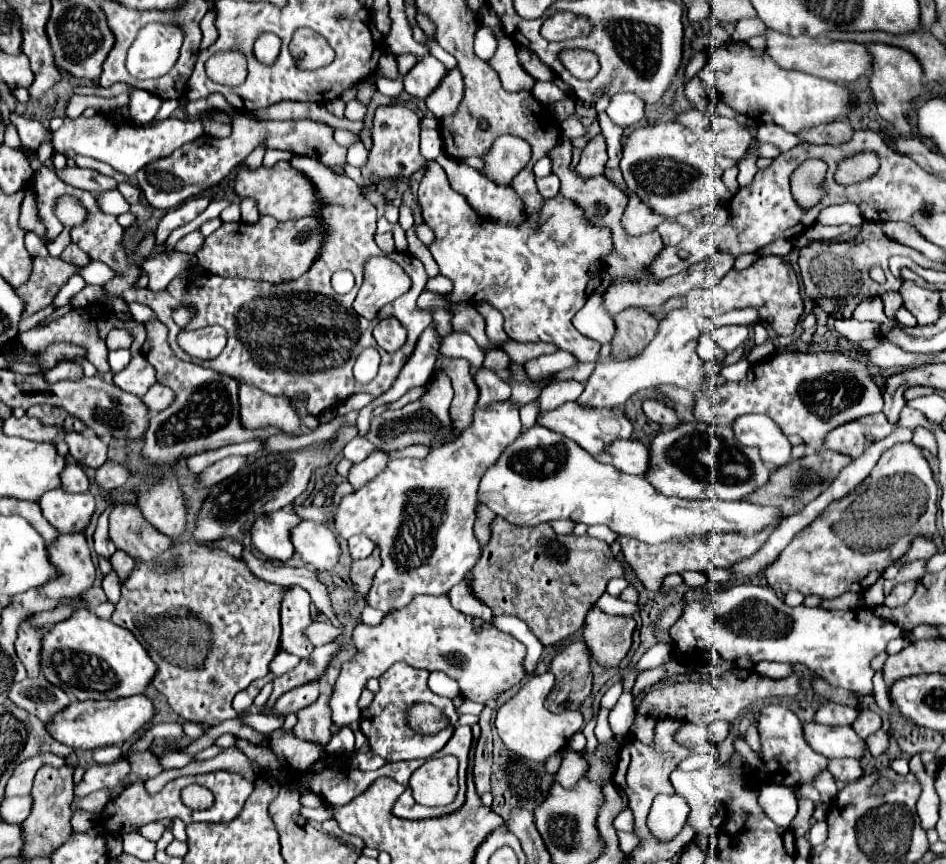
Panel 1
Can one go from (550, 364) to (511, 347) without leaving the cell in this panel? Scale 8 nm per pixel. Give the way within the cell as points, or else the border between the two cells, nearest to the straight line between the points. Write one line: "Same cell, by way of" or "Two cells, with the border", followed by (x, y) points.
Two cells, with the border (523, 364), (526, 363), (526, 361), (530, 361), (530, 359), (540, 357), (540, 355), (551, 355), (552, 353), (556, 353), (556, 351), (559, 350)

